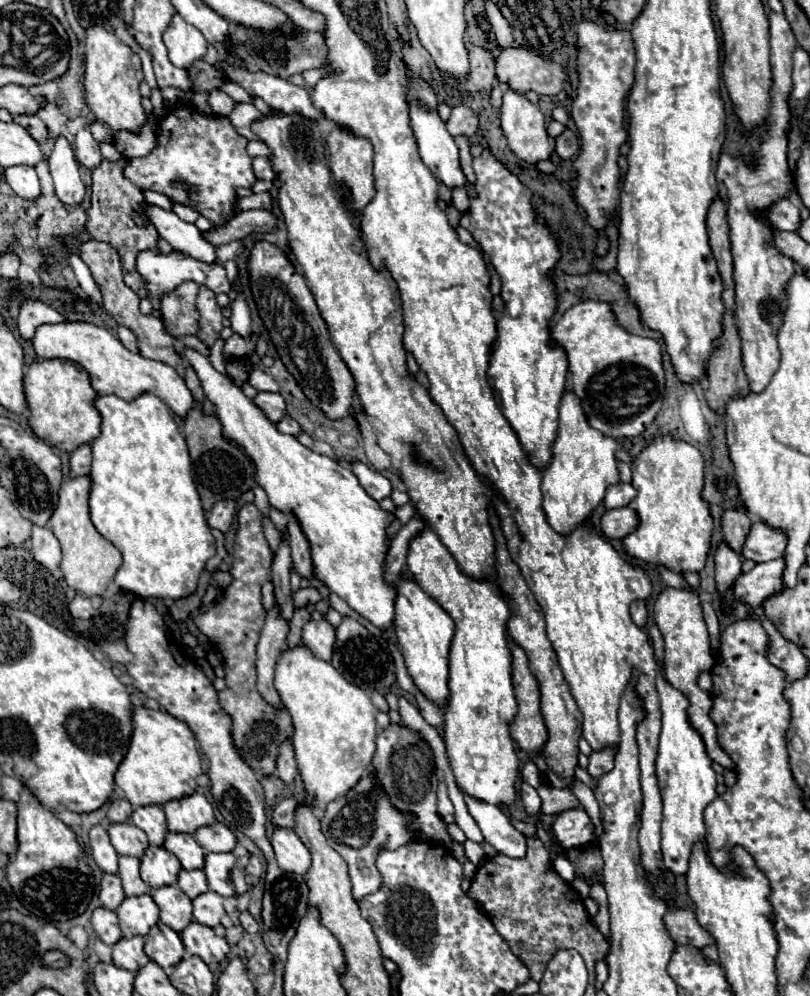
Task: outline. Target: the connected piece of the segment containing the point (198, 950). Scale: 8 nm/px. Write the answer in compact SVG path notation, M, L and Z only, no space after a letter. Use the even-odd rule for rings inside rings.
M192 921L180 933L182 943L190 955L198 955L204 963L218 963L226 959L230 947L224 937L218 937L210 927Z

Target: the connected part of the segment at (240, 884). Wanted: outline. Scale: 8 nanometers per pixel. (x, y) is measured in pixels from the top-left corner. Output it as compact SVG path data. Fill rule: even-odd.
M248 855L238 857L236 865L232 869L232 883L234 883L234 889L236 889L236 897L246 893L246 889L248 889L246 881L244 881L244 867L246 867L246 863L248 863Z

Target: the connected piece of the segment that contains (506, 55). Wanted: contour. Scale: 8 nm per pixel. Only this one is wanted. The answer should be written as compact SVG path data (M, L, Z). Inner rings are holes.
M508 47L502 49L496 59L496 77L500 83L506 83L516 93L536 91L538 95L556 95L564 87L566 73L558 63L534 55L532 51L528 51L528 47Z

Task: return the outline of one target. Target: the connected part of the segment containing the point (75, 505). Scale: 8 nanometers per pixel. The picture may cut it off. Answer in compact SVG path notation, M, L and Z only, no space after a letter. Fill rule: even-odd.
M88 477L64 481L60 487L58 505L48 521L48 527L54 531L56 539L60 541L62 547L60 569L68 587L72 587L76 593L82 593L86 597L100 597L108 589L116 571L120 569L122 553L108 539L104 539L92 525L88 515L88 487L90 487Z

